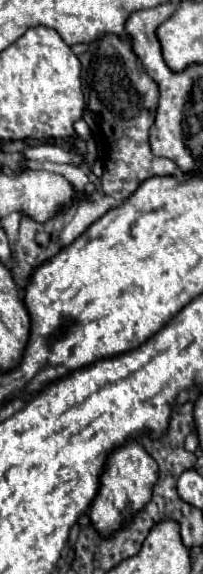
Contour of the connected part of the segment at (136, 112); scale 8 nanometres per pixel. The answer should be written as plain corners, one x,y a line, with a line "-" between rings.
113,33
99,37
97,51
93,53
91,65
87,67
87,109
101,117
103,127
109,125
109,129
111,129
111,141
113,141
113,145
111,145
109,161
107,161
105,171
101,175
101,185
103,185
103,191
107,195
115,197
117,201
125,201
131,193
135,193
135,189
147,177
153,177
153,175
175,175
177,173
177,165
171,159
155,157
151,153
151,149
149,149
149,127
155,121
157,103
159,103
159,87
147,75
147,71
143,69
139,57
133,53
131,39
129,37
121,39
119,35
113,35

